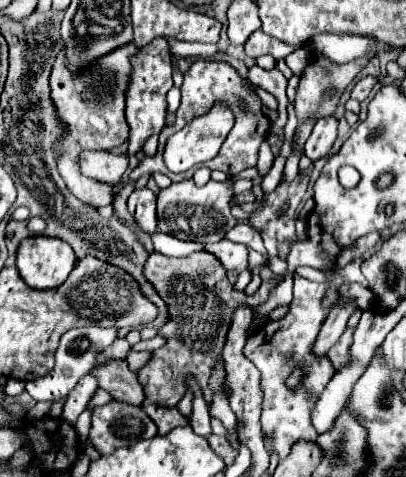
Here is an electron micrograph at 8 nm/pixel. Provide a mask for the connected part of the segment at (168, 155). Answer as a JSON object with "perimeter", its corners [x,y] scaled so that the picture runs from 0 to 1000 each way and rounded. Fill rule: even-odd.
{"perimeter":[[[527,220],[507,241],[483,245],[453,270],[443,270],[438,279],[429,279],[414,291],[409,308],[404,308],[404,346],[409,346],[409,354],[424,358],[424,363],[448,363],[448,358],[463,358],[478,346],[493,346],[493,342],[517,338],[522,329],[532,329],[532,321],[542,317],[557,283],[567,279],[567,270],[576,262],[571,233],[567,233],[567,254],[542,254],[542,258],[537,254],[542,254],[542,241],[537,241],[537,224]]]}

